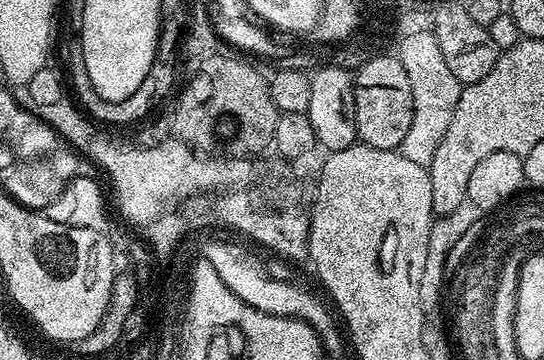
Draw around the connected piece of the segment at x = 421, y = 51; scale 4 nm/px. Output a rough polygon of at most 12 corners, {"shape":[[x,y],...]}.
{"shape":[[400,37],[413,91],[400,153],[430,167],[460,99],[436,39]]}

